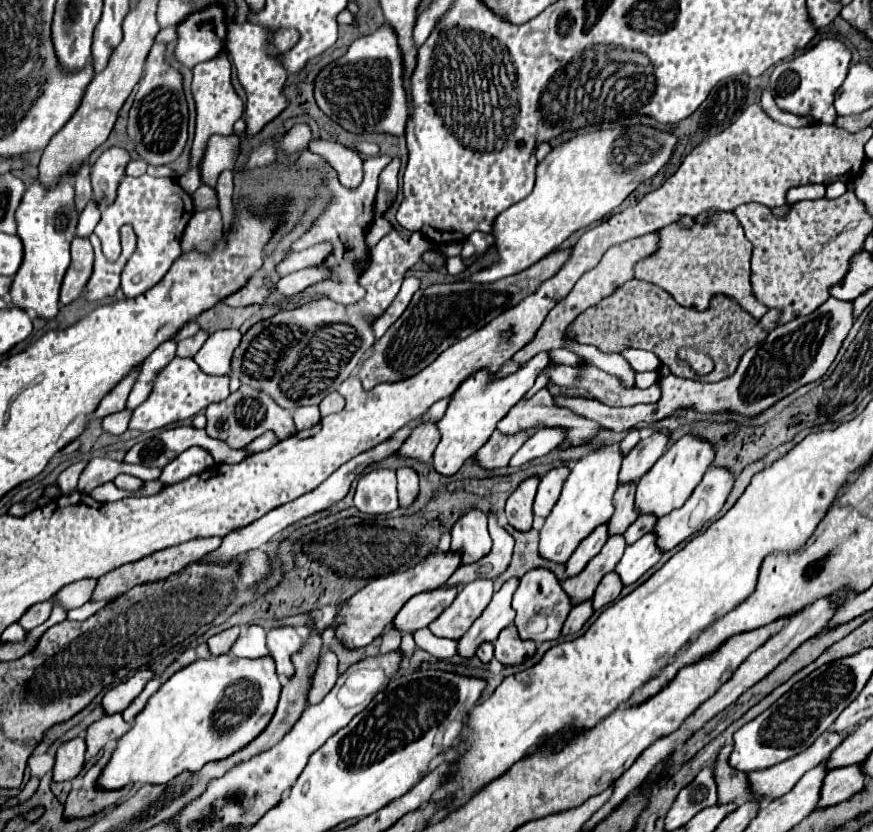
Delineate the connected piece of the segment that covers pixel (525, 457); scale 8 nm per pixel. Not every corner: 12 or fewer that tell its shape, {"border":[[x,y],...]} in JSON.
{"border":[[560,425],[540,429],[512,457],[512,467],[550,453],[566,439]]}

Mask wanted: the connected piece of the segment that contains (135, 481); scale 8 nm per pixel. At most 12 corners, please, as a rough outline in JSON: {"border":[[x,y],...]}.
{"border":[[126,473],[114,479],[118,489],[134,493],[143,485],[143,481]]}

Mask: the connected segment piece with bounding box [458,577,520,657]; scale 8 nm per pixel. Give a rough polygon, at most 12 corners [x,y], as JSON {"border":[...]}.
{"border":[[518,577],[494,593],[488,607],[460,639],[458,653],[474,655],[478,643],[494,641],[514,623],[512,593]]}

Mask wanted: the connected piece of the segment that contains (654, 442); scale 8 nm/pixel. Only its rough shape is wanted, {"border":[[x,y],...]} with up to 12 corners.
{"border":[[654,431],[622,461],[620,483],[638,481],[666,451],[670,431]]}

